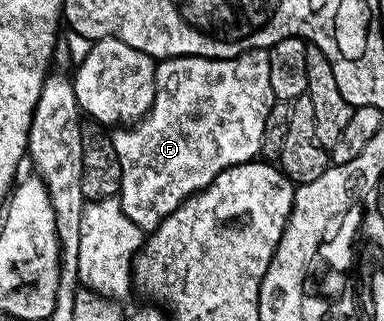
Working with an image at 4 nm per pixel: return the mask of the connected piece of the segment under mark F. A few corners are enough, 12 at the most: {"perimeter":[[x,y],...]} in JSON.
{"perimeter":[[267,50],[156,64],[111,132],[126,217],[151,233],[260,155]]}

